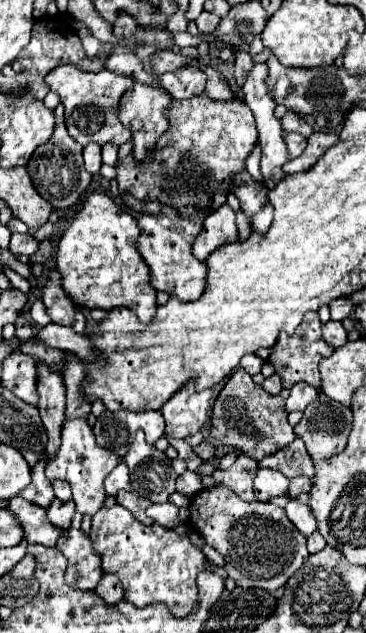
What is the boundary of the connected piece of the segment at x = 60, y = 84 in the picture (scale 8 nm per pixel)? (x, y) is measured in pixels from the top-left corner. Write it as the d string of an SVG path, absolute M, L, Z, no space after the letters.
M63 64L45 76L45 84L49 86L51 92L57 92L61 96L61 104L65 106L65 126L69 130L69 136L81 146L87 146L89 142L95 142L99 146L105 146L109 142L121 146L127 140L131 140L131 134L123 130L123 126L117 120L119 100L127 90L131 90L133 86L131 78L117 76L107 70L95 74L81 72L71 64Z

